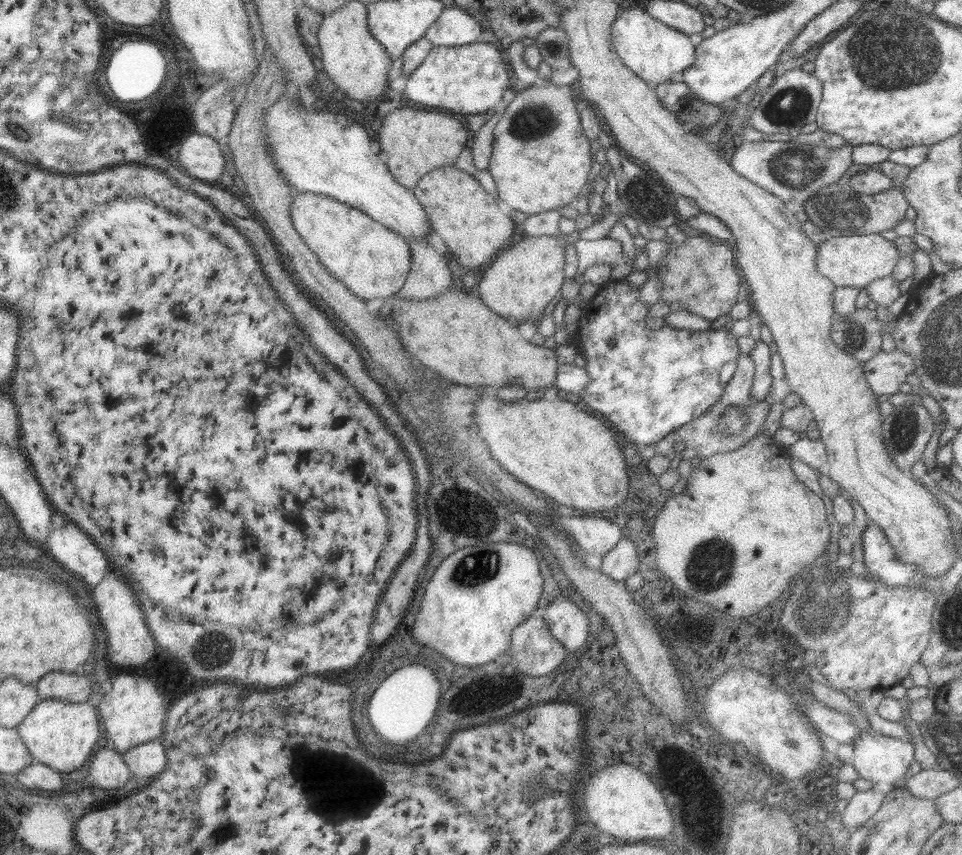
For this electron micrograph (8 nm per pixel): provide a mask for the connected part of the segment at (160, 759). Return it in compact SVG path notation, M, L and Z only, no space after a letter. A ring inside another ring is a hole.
M160 739L134 746L122 755L131 776L138 780L153 779L164 770L167 763L166 749Z

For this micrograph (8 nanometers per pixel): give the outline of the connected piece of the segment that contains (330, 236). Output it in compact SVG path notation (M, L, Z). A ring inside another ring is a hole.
M293 189L290 218L300 238L326 270L358 298L382 300L395 296L402 288L412 266L409 243L365 212L318 193L300 193Z

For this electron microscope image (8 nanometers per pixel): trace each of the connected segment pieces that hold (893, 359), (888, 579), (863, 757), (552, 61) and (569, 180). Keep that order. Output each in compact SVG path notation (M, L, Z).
M898 348L890 352L881 350L862 364L866 385L876 397L898 393L908 376L915 373L910 353Z
M868 525L861 534L861 540L866 571L874 579L889 587L920 584L916 565L896 559L890 541L879 526Z
M862 731L853 739L852 744L854 750L850 763L860 778L884 789L893 788L896 783L904 785L907 782L910 764L914 761L914 744L876 731Z
M550 27L540 32L535 39L535 46L539 48L543 61L551 69L568 69L570 64L570 50L566 32L559 27Z
M537 80L535 84L516 90L516 96L512 99L510 104L505 108L502 113L501 119L497 122L494 129L494 144L492 149L492 156L488 165L488 172L496 183L498 196L500 200L504 200L508 206L512 206L513 210L518 212L524 212L524 214L538 214L544 211L559 210L560 208L570 205L570 202L574 196L579 196L590 182L590 173L592 171L592 162L594 161L594 155L590 152L592 148L590 140L586 138L584 130L582 130L582 124L580 122L579 112L576 109L576 103L574 102L575 86L566 84L566 86L556 86L554 82L550 80Z

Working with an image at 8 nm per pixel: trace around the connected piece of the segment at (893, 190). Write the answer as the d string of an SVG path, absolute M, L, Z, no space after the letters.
M890 161L882 162L878 170L893 181L893 186L878 194L858 194L854 192L854 188L850 188L847 179L820 188L804 203L804 212L808 216L808 221L816 224L828 239L837 236L880 234L884 230L894 230L898 222L906 218L906 210L910 207L902 194L902 188L899 187L906 180L910 169L909 166Z

